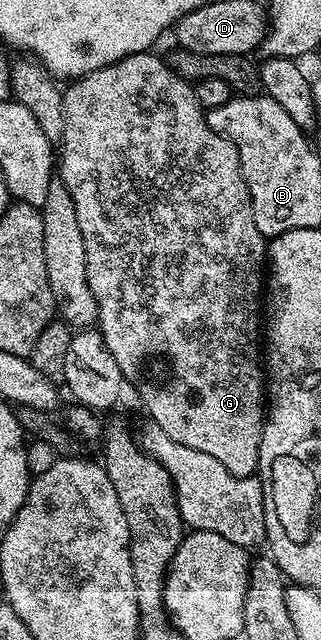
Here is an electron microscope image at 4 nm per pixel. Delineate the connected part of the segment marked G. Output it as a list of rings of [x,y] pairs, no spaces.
[[[152,51],[136,52],[111,66],[103,66],[99,70],[88,72],[86,76],[72,81],[64,89],[63,114],[65,115],[65,129],[59,145],[59,178],[67,186],[67,190],[71,190],[71,198],[75,202],[75,214],[79,217],[79,230],[83,230],[83,246],[87,250],[87,286],[91,286],[91,294],[95,294],[99,331],[107,342],[107,350],[111,350],[111,354],[115,354],[115,362],[119,362],[119,370],[125,377],[129,378],[132,377],[133,368],[139,367],[144,360],[149,360],[152,356],[166,356],[169,359],[169,368],[173,371],[173,388],[149,388],[141,396],[146,410],[149,411],[148,419],[157,424],[159,430],[163,430],[163,434],[167,434],[167,438],[171,438],[171,442],[175,442],[179,446],[191,446],[192,449],[211,454],[211,457],[215,458],[220,465],[225,466],[233,475],[252,476],[257,472],[261,428],[265,425],[265,413],[267,411],[266,405],[263,403],[267,396],[267,384],[263,379],[263,348],[262,345],[261,348],[257,345],[260,340],[261,343],[263,340],[263,281],[267,276],[267,240],[266,237],[262,236],[259,226],[255,226],[251,194],[247,190],[247,182],[243,178],[243,170],[239,166],[239,154],[235,150],[235,146],[226,136],[211,130],[211,126],[205,121],[206,109],[202,108],[197,101],[194,85],[190,81],[183,79],[178,72],[170,70],[168,63],[162,57],[160,60],[159,57],[153,55]]]

